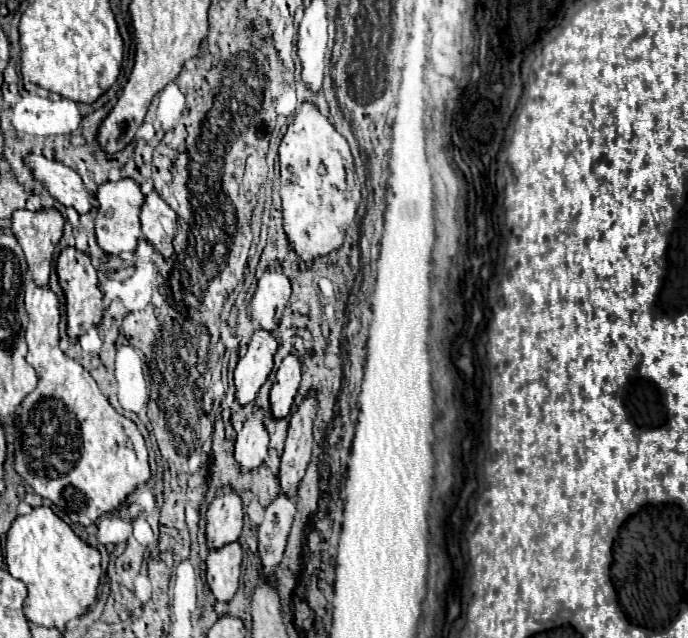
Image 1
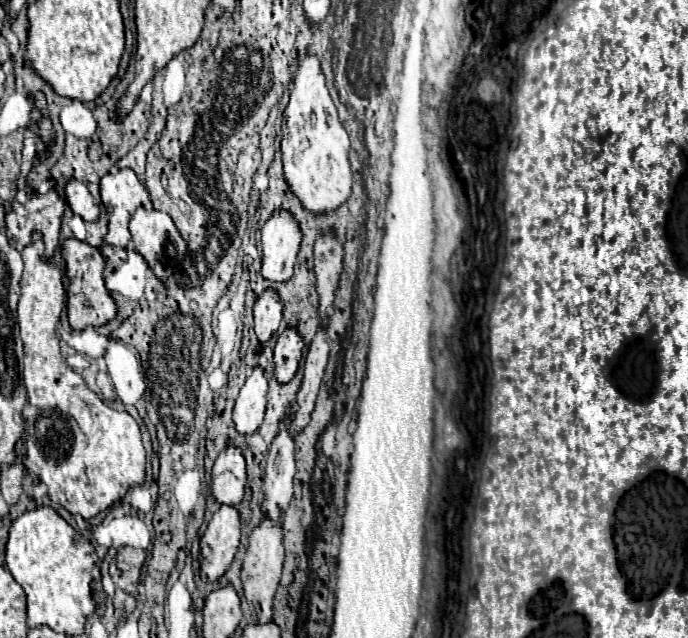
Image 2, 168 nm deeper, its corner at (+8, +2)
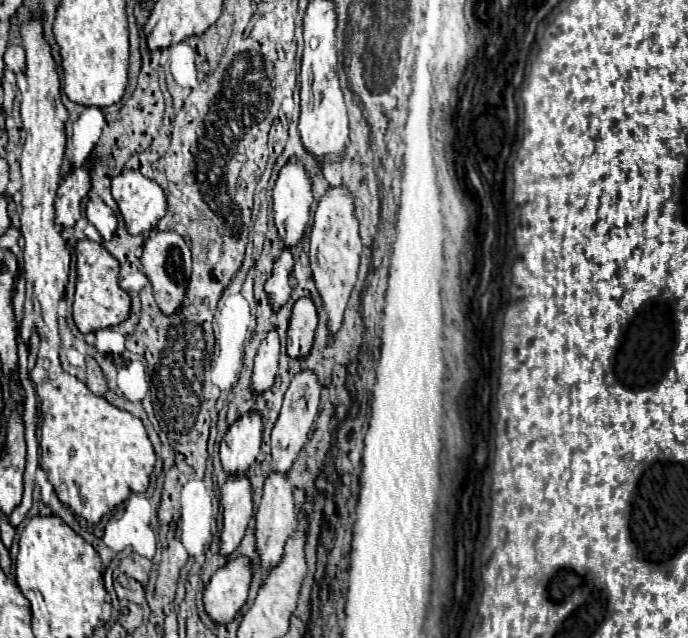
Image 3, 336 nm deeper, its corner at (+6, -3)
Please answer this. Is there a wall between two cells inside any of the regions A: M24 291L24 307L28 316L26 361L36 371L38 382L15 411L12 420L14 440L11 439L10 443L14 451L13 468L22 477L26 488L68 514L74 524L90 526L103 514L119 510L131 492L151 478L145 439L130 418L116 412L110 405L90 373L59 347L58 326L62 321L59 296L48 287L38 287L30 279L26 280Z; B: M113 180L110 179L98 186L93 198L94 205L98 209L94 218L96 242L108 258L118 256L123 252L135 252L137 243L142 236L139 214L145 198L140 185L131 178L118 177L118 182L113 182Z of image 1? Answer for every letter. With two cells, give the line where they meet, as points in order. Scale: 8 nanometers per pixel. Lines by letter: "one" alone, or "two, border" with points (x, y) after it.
A: one
B: one

